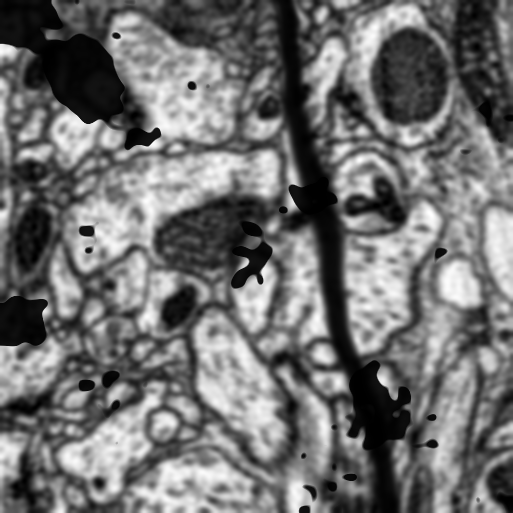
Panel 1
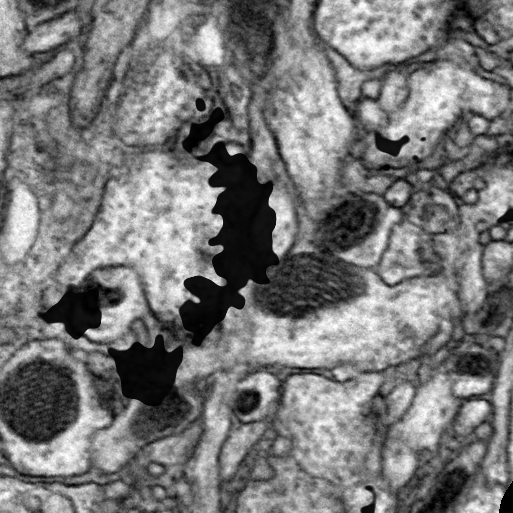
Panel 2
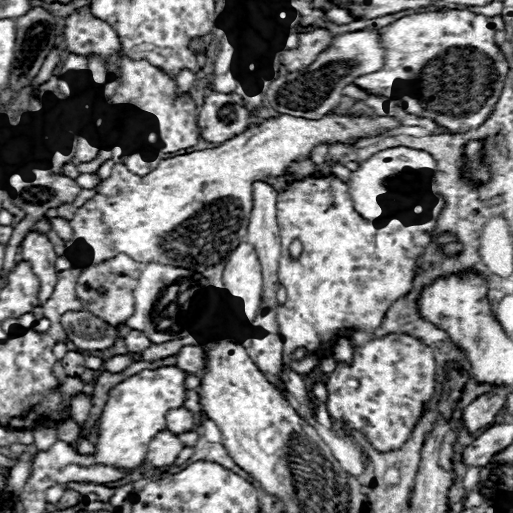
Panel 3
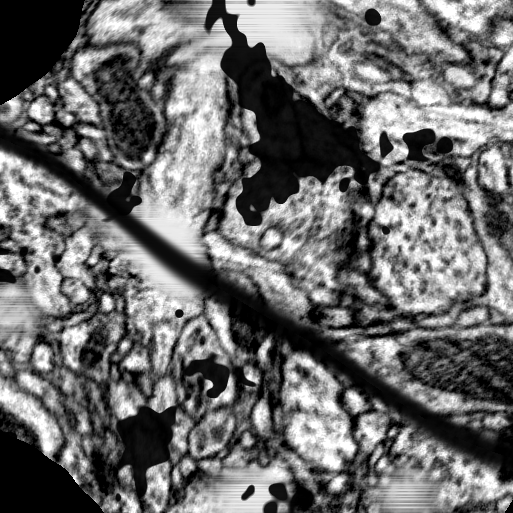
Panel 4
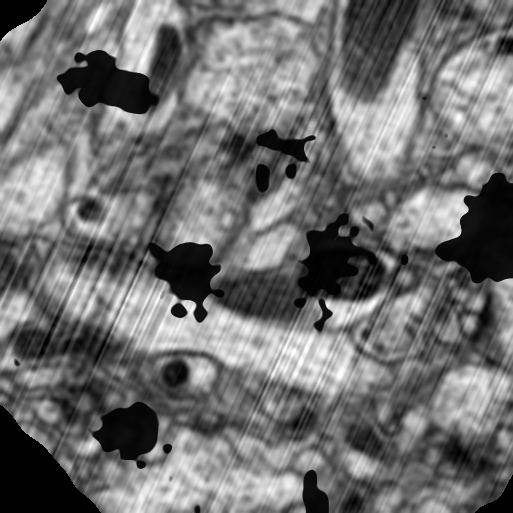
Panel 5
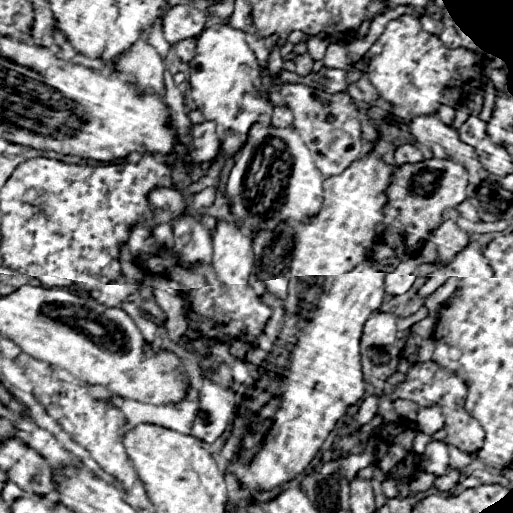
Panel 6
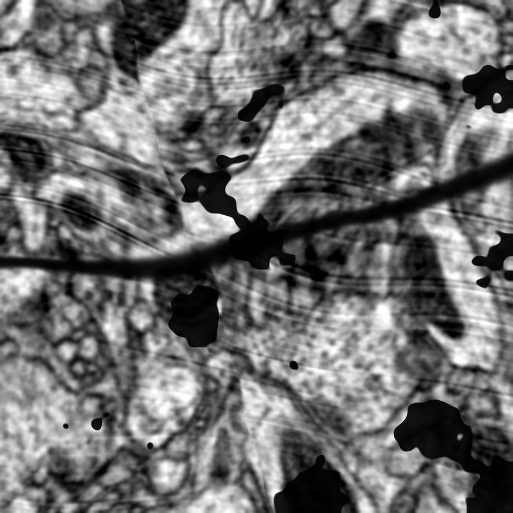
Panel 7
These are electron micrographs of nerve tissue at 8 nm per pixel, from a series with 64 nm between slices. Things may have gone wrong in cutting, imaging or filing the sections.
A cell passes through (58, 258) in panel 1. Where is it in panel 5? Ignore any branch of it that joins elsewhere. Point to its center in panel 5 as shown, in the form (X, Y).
(414, 423)

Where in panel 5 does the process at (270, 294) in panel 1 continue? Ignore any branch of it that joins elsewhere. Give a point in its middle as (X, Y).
(266, 251)

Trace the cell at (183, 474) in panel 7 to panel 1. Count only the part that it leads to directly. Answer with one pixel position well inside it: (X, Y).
(164, 425)

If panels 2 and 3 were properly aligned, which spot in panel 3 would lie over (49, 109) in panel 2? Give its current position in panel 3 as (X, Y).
(490, 360)

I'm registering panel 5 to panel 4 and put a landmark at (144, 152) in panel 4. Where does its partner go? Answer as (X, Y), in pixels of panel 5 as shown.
(115, 340)

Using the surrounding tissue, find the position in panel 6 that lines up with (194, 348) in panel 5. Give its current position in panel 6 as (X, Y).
(358, 333)

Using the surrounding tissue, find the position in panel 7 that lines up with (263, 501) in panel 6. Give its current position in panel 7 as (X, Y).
(435, 85)

